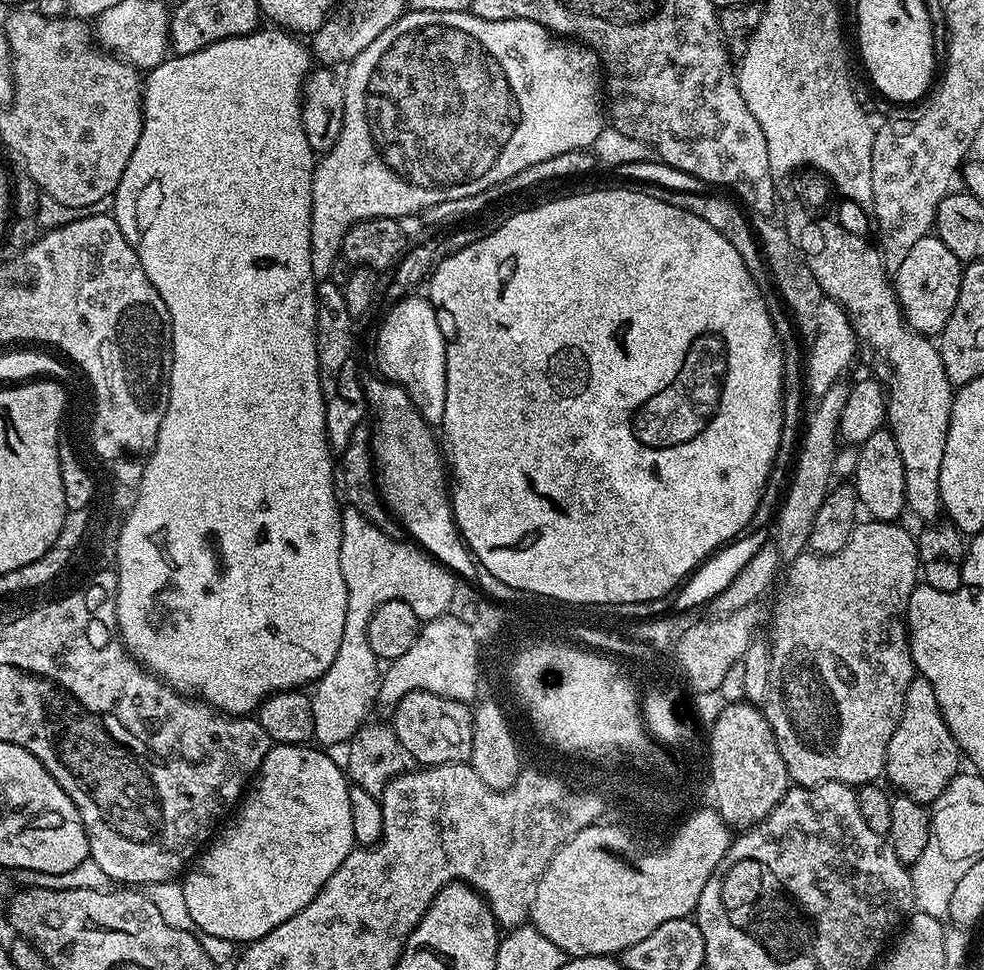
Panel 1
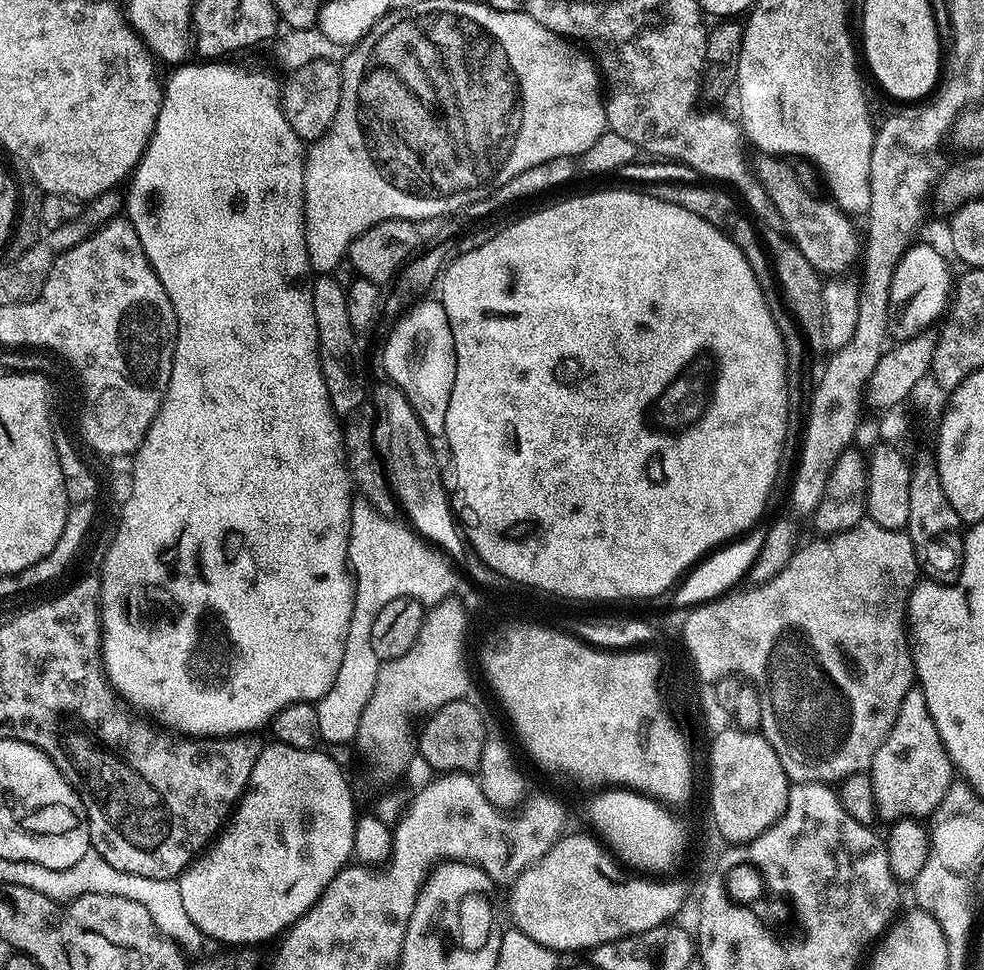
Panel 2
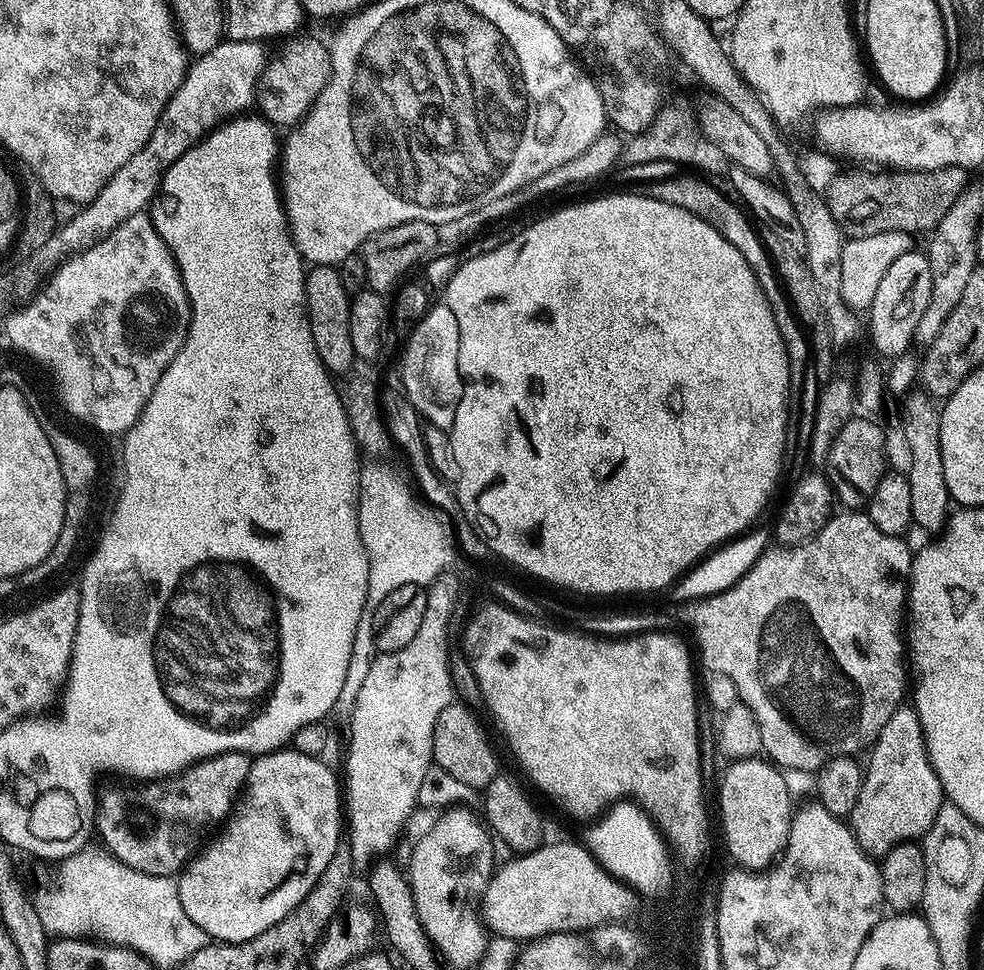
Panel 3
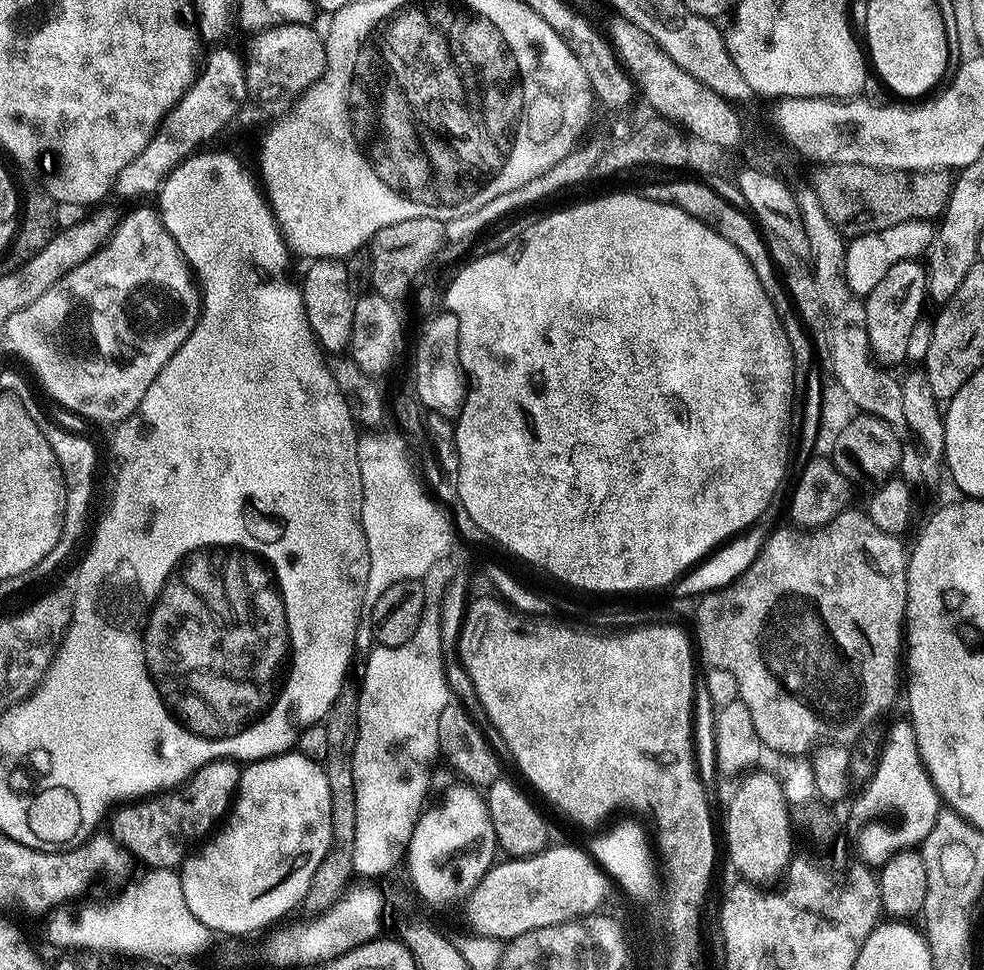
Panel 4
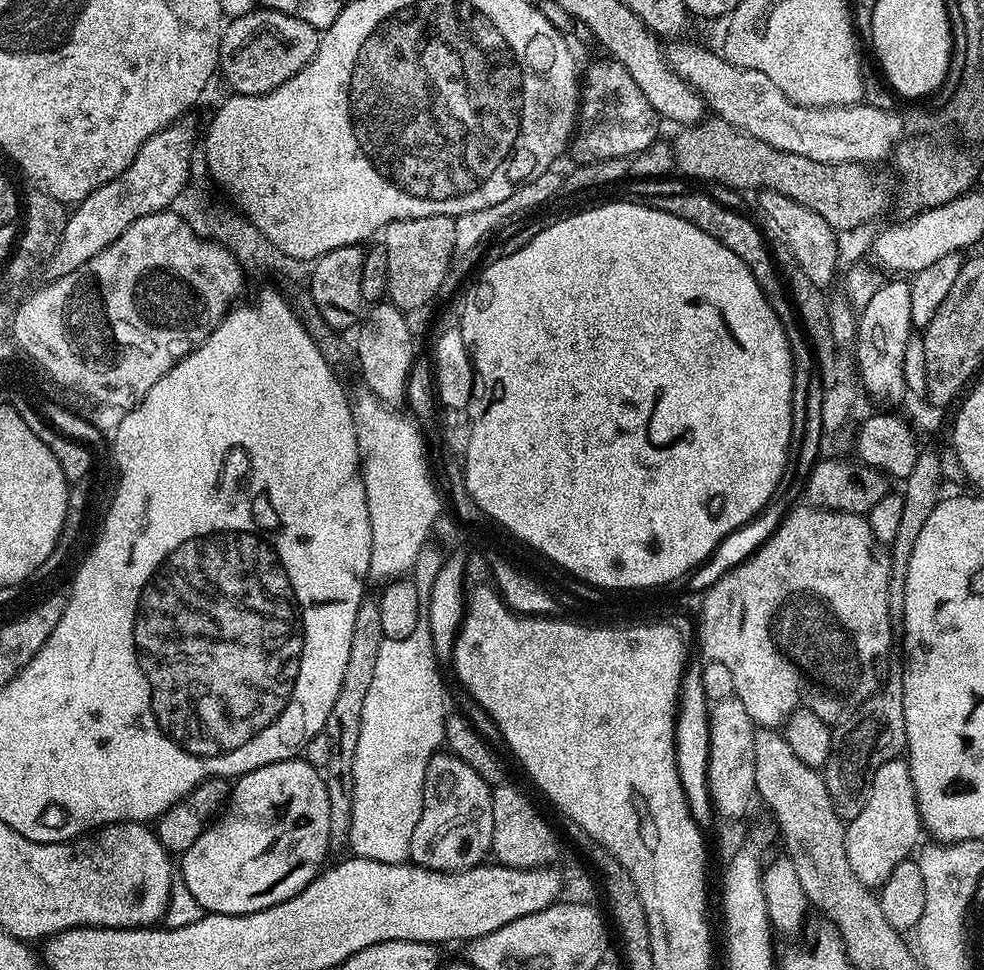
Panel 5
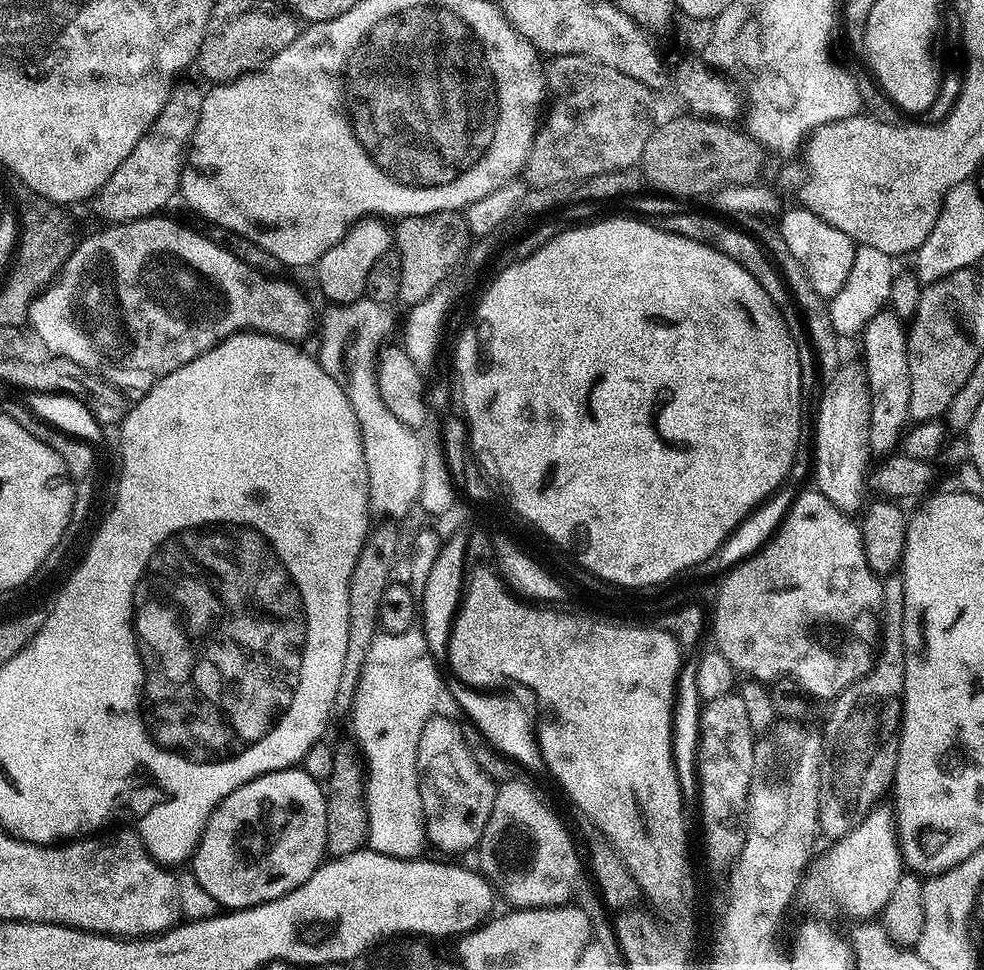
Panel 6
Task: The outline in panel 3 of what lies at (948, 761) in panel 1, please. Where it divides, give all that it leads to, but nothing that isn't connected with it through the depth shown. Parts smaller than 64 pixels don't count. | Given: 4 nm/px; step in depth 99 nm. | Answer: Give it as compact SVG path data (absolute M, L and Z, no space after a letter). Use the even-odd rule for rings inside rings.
M902 706L898 710L894 710L894 714L890 714L890 722L886 722L886 726L882 726L882 734L878 737L876 743L872 745L870 755L872 755L872 757L869 758L868 764L866 760L862 794L858 798L858 806L854 806L854 810L852 811L850 827L853 834L856 835L856 841L862 846L864 852L867 852L868 855L873 858L882 858L894 846L915 841L917 838L923 837L924 833L930 830L930 826L934 822L934 818L938 814L942 803L942 789L940 787L940 780L936 776L936 771L932 769L932 763L928 757L928 748L924 744L924 731L920 725L920 719L918 718L915 707Z

